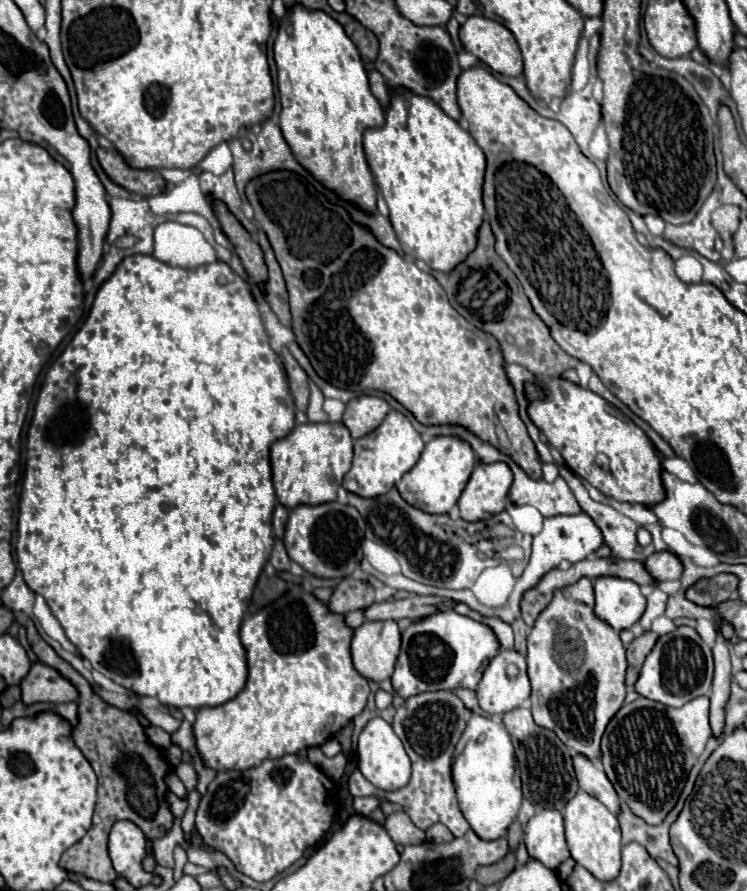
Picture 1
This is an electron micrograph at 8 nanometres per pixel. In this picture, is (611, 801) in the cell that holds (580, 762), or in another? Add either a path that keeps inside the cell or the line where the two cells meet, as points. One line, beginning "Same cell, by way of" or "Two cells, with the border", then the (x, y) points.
Same cell, by way of (596, 781)

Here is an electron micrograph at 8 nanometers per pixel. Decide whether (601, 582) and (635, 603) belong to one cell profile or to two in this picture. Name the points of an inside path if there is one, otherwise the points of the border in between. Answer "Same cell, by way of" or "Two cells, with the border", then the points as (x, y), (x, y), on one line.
Same cell, by way of (609, 582), (632, 593)

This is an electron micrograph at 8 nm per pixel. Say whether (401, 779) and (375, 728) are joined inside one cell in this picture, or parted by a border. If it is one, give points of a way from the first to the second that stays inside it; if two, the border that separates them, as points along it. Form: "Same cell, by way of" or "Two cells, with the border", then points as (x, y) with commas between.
Same cell, by way of (402, 773), (391, 766)

